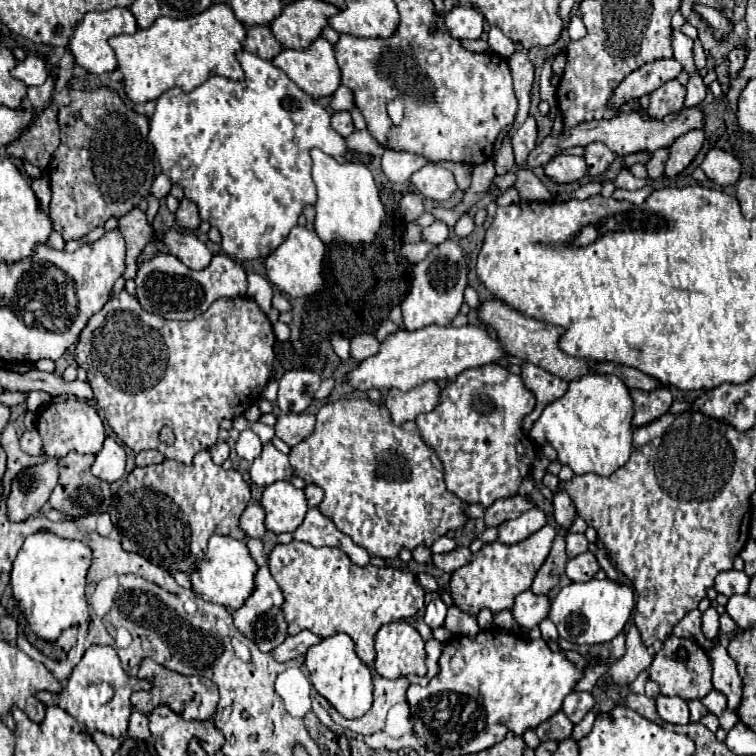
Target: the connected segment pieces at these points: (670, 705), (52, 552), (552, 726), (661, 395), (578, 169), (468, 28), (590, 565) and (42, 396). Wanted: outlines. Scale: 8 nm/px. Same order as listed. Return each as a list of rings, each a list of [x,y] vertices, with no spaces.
[[[658,695],[656,697],[656,709],[658,715],[666,721],[666,723],[674,723],[674,725],[686,725],[690,721],[690,713],[688,713],[688,703],[680,697],[666,697],[666,695]]]
[[[34,533],[24,541],[12,567],[10,585],[14,597],[20,601],[26,613],[30,629],[38,637],[46,641],[56,641],[64,629],[80,625],[88,619],[84,587],[90,559],[92,549],[88,549],[86,543],[64,539],[54,533]]]
[[[560,711],[554,717],[550,717],[548,721],[540,723],[536,727],[536,733],[538,733],[540,741],[558,741],[560,743],[564,739],[570,739],[572,729],[574,729],[574,723]]]
[[[660,387],[656,391],[630,391],[632,399],[634,399],[634,419],[632,423],[636,427],[644,427],[652,421],[656,421],[658,417],[662,417],[664,413],[670,411],[672,405],[672,395],[668,391],[668,387]]]
[[[558,155],[544,167],[544,173],[556,183],[574,183],[586,177],[586,163],[584,157]]]
[[[456,5],[446,11],[444,25],[454,39],[478,39],[484,29],[484,17],[478,9]]]
[[[582,553],[566,563],[566,577],[572,583],[590,581],[600,571],[600,565],[592,553]]]
[[[30,391],[28,393],[28,399],[26,399],[28,411],[40,413],[48,403],[50,403],[50,395],[48,393],[44,393],[44,391]]]

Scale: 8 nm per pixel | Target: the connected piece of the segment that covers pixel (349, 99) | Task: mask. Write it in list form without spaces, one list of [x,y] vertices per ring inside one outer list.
[[[344,85],[338,87],[336,93],[332,95],[330,107],[332,107],[334,111],[350,111],[350,109],[354,107],[354,93],[352,93],[352,89],[348,89],[348,87],[344,87]]]

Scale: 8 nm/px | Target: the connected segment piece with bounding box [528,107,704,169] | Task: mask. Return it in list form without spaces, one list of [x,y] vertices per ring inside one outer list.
[[[690,107],[686,111],[682,111],[678,117],[674,117],[670,123],[658,121],[658,119],[650,119],[650,121],[642,121],[640,113],[620,113],[614,119],[602,119],[602,121],[586,121],[576,125],[574,129],[570,129],[568,133],[560,133],[556,139],[546,137],[544,143],[540,143],[528,157],[528,169],[536,167],[536,165],[546,165],[558,151],[568,149],[568,147],[586,147],[594,141],[600,141],[604,145],[608,145],[608,149],[612,149],[612,153],[620,155],[630,155],[630,153],[640,153],[640,151],[656,151],[662,147],[668,147],[676,137],[692,131],[692,129],[702,129],[704,127],[704,113],[700,107]]]

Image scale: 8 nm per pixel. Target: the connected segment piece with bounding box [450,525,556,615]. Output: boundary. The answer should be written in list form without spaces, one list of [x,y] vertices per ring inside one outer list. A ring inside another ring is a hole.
[[[544,525],[540,531],[536,531],[534,535],[516,545],[502,545],[496,541],[486,545],[482,551],[474,553],[472,563],[456,569],[452,575],[450,593],[454,605],[470,615],[478,615],[482,607],[488,607],[492,613],[498,613],[502,609],[512,609],[514,595],[530,589],[532,579],[536,577],[538,569],[542,567],[542,563],[550,553],[554,537],[556,531],[550,525]]]

